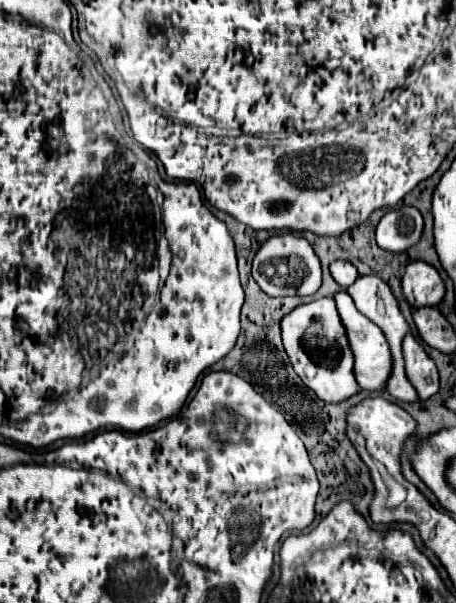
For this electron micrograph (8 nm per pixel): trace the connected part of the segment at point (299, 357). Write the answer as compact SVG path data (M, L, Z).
M333 297L317 299L293 309L293 313L283 317L281 333L295 373L321 401L341 403L359 393L359 385L353 377L353 349L349 349L345 325L341 325Z

